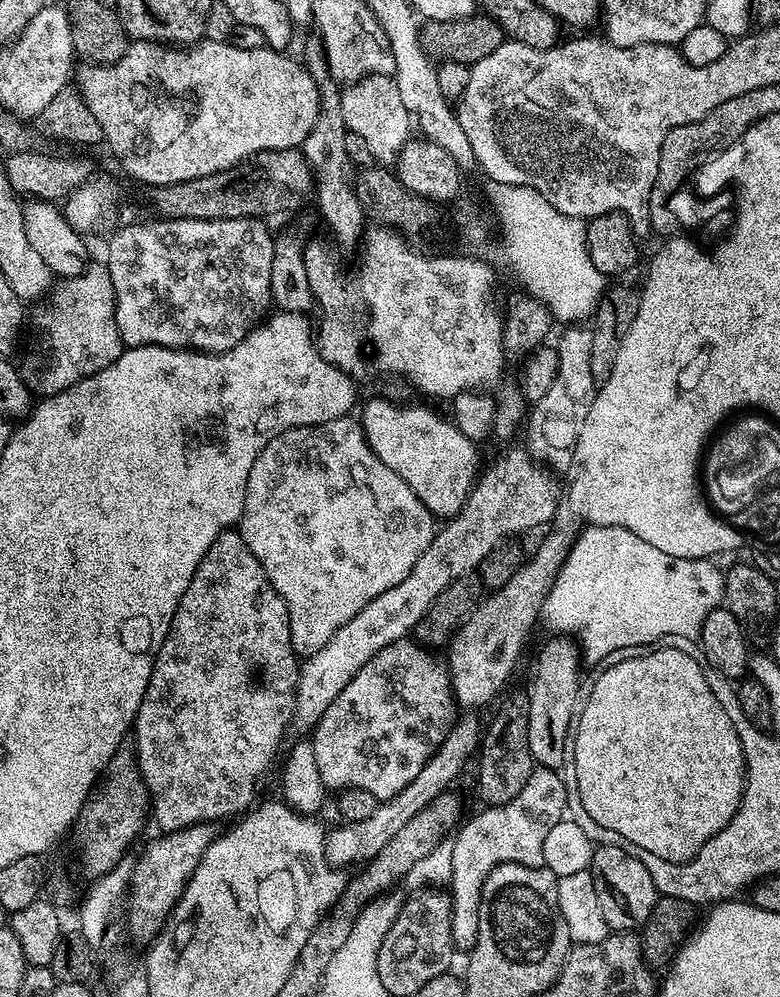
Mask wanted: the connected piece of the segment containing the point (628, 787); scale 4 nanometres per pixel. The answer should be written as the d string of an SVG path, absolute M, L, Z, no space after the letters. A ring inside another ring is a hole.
M656 646L639 654L625 655L620 658L625 660L620 660L617 664L609 663L607 665L609 668L593 682L588 697L586 697L587 692L583 697L582 707L574 724L574 735L570 740L570 768L572 764L571 775L578 782L578 798L582 798L582 806L586 806L586 814L590 814L590 818L594 818L598 826L606 826L606 830L614 830L614 834L622 834L622 838L634 842L634 846L638 846L644 852L658 854L658 858L666 858L670 862L682 864L692 859L707 840L718 834L718 830L726 827L738 810L744 793L744 755L742 742L734 730L734 722L730 722L730 714L722 710L722 702L714 698L714 690L710 690L710 682L706 682L701 661L697 657L696 661L690 653L683 652L680 648L660 647L664 646Z

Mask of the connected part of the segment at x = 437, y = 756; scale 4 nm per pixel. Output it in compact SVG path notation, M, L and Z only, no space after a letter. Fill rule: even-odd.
M462 717L453 729L449 729L422 770L399 792L397 797L379 801L369 819L352 824L342 822L338 824L338 827L327 831L324 839L324 859L335 868L347 868L346 866L350 864L360 863L361 865L375 861L398 830L402 829L418 812L429 807L461 772L461 767L471 756L473 759L475 752L479 749L481 730L482 726L476 719Z

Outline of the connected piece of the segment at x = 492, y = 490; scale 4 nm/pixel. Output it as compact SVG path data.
M524 446L506 449L485 472L483 469L482 475L468 494L468 501L460 507L460 512L456 516L445 523L448 525L441 532L439 529L433 535L427 550L420 555L418 562L414 562L414 570L410 570L408 577L398 586L378 594L378 598L362 606L362 610L358 610L358 614L354 614L354 618L350 618L346 626L342 626L333 634L330 642L326 642L326 646L311 653L307 657L308 661L305 664L303 661L299 665L295 694L306 694L310 702L324 702L328 708L330 702L334 702L334 698L338 698L338 694L346 690L350 678L354 678L354 674L358 674L358 670L366 666L366 662L370 662L370 658L374 658L378 650L390 646L395 640L405 639L416 629L418 622L430 610L434 598L438 598L438 594L442 594L446 586L463 579L470 571L473 573L487 554L509 539L507 536L520 536L531 528L542 527L555 514L556 507L562 504L561 485L559 488L555 478L547 471L551 472L541 461L535 460Z

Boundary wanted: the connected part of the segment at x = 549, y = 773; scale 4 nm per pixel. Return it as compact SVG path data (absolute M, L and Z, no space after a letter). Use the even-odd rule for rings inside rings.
M533 767L530 778L510 802L485 807L473 820L465 819L455 833L452 870L452 948L470 950L476 945L480 917L480 891L486 878L500 864L521 864L527 868L543 865L542 846L546 834L566 816L565 777L555 768Z

